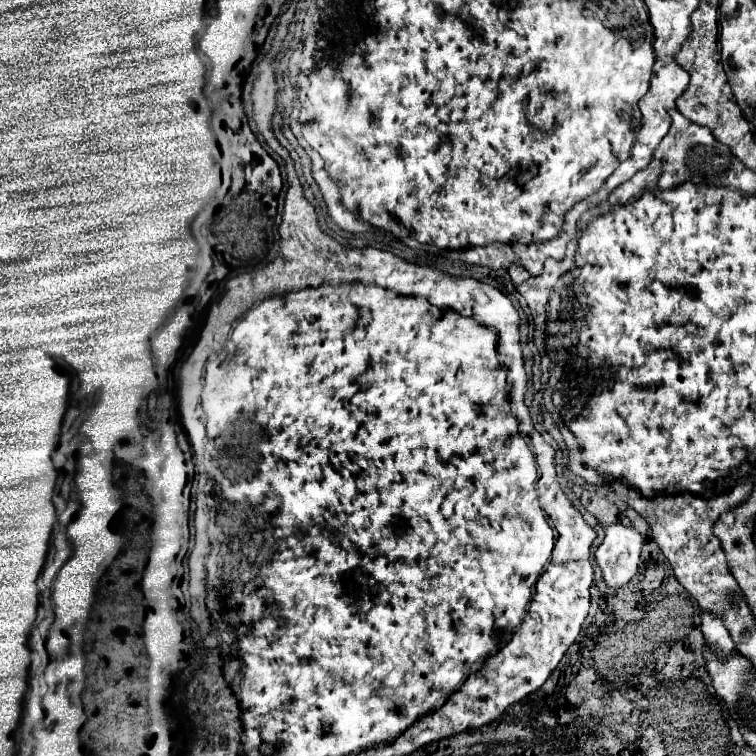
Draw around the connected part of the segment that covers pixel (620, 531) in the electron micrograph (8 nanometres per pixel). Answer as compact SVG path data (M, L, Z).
M622 524L606 526L606 538L596 550L596 562L610 588L622 588L636 576L642 546L644 538L634 528Z

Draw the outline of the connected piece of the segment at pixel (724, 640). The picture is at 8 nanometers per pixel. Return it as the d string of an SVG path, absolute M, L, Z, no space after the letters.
M702 612L702 632L704 638L710 646L714 646L716 652L722 654L722 658L728 658L730 654L736 652L736 646L728 634L728 630L724 628L724 624L720 622L720 618L716 618L714 614Z

